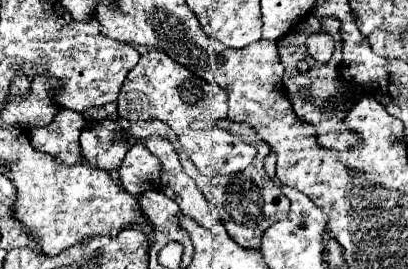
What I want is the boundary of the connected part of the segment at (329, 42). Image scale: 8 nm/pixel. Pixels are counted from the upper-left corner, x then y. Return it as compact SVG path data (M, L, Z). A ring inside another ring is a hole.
M323 30L311 34L311 36L305 40L305 46L307 46L309 56L315 58L315 60L321 62L321 64L329 62L331 54L333 54L333 50L335 50L333 38L331 38L327 32L323 32Z

